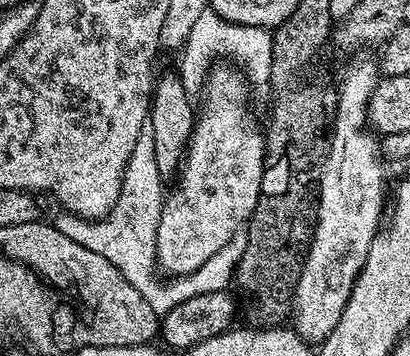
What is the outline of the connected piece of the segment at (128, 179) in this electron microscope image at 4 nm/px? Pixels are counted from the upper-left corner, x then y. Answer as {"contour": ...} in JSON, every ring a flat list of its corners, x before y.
{"contour":[[151,132,141,133,134,151,128,160,128,166,124,169,124,178,120,188,120,196,116,198,114,207,108,216,98,221,85,221,82,217,76,217,73,213,61,212,60,218,54,221,56,229,66,235,66,239,74,239,74,243,82,243,82,247,90,247,90,251,98,251,114,263,134,287,150,303,152,310,157,315,163,315,178,307,178,303,186,303,186,299,194,299,194,295,206,295,210,291,225,291,233,284,238,259,242,259,242,251,248,242,247,232,237,233,235,241,226,243,222,251,214,251,198,271,187,273,185,277,164,279,158,276,156,264,156,224,160,218,160,207,166,196,166,185,158,171,158,163,154,155,154,139]]}

